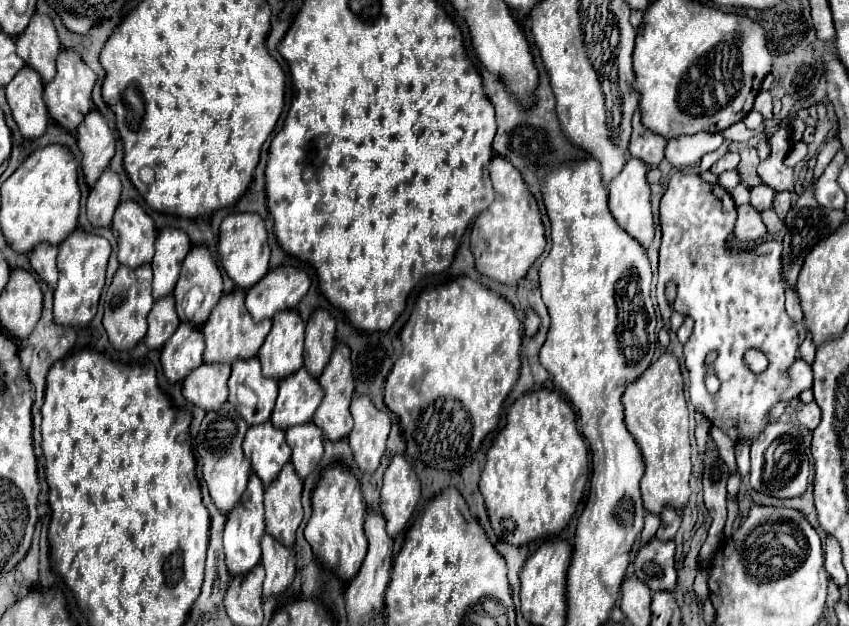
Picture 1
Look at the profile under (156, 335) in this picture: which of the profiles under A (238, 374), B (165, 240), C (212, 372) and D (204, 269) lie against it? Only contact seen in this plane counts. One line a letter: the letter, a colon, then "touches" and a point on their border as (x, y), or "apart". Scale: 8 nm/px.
A: apart
B: touches (163, 296)
C: apart
D: touches (175, 307)

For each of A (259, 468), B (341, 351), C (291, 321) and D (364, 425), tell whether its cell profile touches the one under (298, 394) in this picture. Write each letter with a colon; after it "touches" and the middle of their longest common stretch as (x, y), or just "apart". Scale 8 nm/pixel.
A: touches (275, 425)
B: touches (321, 399)
C: touches (291, 373)
D: apart

